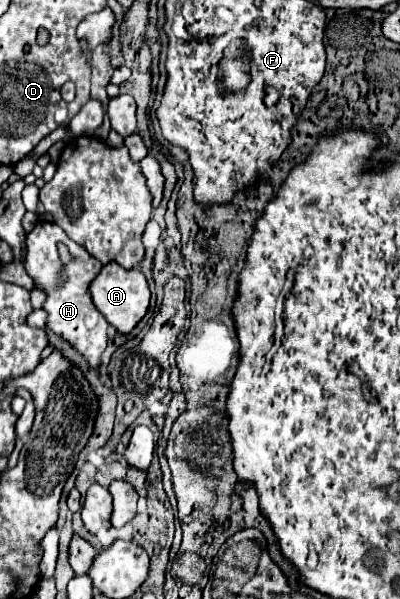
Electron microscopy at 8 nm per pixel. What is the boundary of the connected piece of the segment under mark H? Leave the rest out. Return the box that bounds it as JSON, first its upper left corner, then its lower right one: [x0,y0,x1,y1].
[25,221,109,369]

